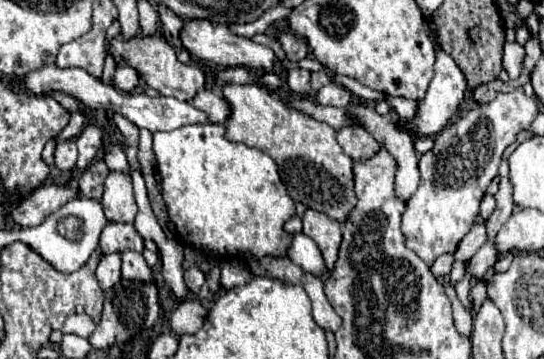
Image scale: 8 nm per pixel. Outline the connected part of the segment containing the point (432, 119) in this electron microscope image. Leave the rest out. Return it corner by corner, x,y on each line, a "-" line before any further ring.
436,46
436,64
434,64
434,78
426,90
426,96
418,102
416,108
416,116
414,116
414,124
412,128
408,126
408,122
404,118
400,118
404,130
408,134
416,134
418,138
422,136
436,136
440,130
444,130
450,122
450,118
458,112
458,108
464,102
464,94
468,92
468,82
466,76
462,74
462,70
458,68
458,64
454,62
452,56
448,56
440,46

